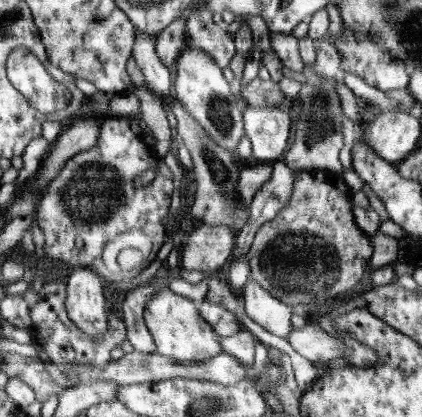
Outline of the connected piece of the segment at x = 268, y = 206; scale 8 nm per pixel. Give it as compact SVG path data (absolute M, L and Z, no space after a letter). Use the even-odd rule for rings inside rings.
M276 160L272 165L272 177L251 198L251 215L246 226L236 236L233 257L247 254L258 228L265 222L274 220L280 209L290 200L297 171L288 168L284 163Z

